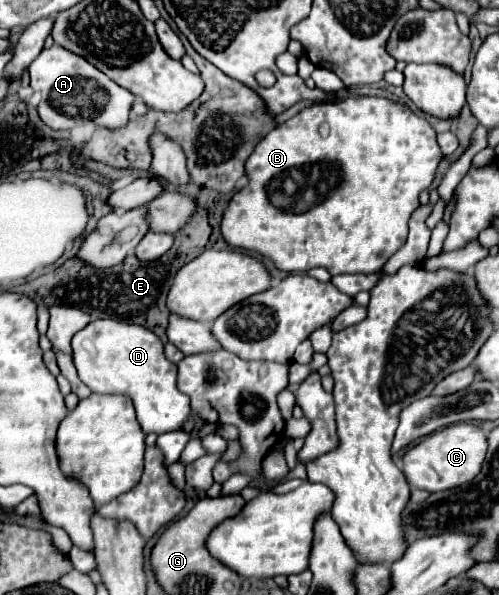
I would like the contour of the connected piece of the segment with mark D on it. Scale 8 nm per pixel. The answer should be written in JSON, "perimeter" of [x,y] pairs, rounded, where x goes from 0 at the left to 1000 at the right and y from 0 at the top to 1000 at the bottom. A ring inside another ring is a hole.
{"perimeter":[[[190,538],[178,548],[170,548],[162,558],[146,565],[146,612],[158,625],[162,642],[186,659],[186,662],[242,662],[263,669],[275,709],[291,729],[331,729],[331,726],[355,726],[367,723],[367,713],[383,699],[383,679],[379,666],[355,655],[355,615],[339,608],[327,595],[327,575],[287,548],[267,545],[242,545],[226,538]]]}

